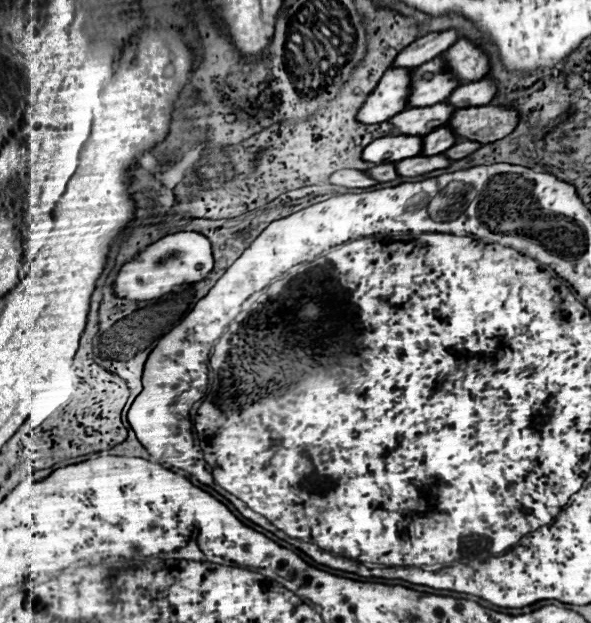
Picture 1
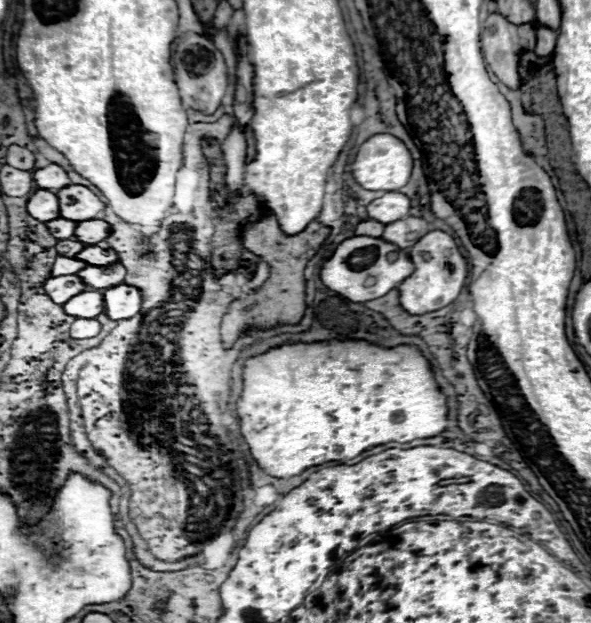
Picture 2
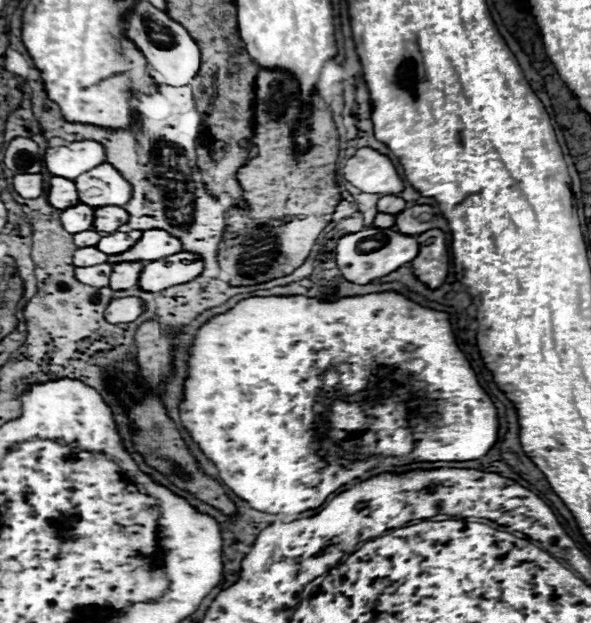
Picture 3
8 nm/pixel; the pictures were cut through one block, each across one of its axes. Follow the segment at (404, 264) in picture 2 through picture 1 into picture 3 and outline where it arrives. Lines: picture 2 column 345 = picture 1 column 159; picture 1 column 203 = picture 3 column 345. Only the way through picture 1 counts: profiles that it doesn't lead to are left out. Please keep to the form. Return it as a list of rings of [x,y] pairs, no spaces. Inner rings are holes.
[[[368,228],[354,234],[346,234],[336,244],[336,266],[340,274],[352,284],[370,284],[380,280],[400,266],[412,262],[418,256],[418,242],[412,236],[402,236],[394,228]]]

